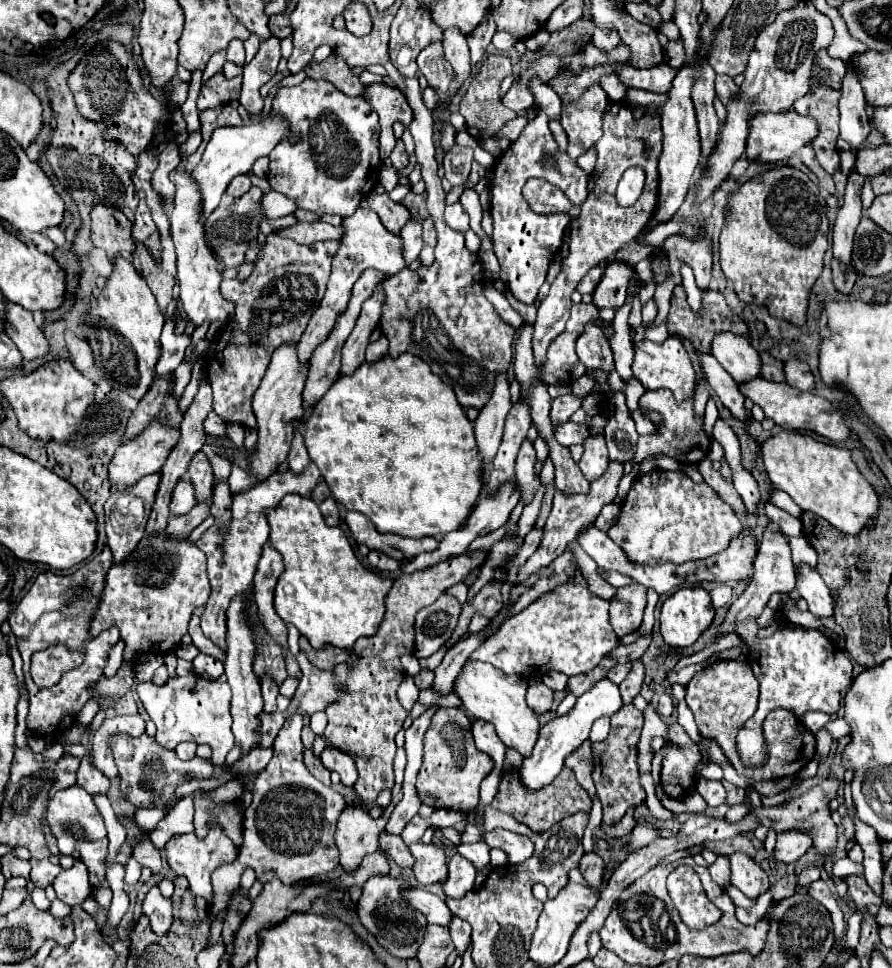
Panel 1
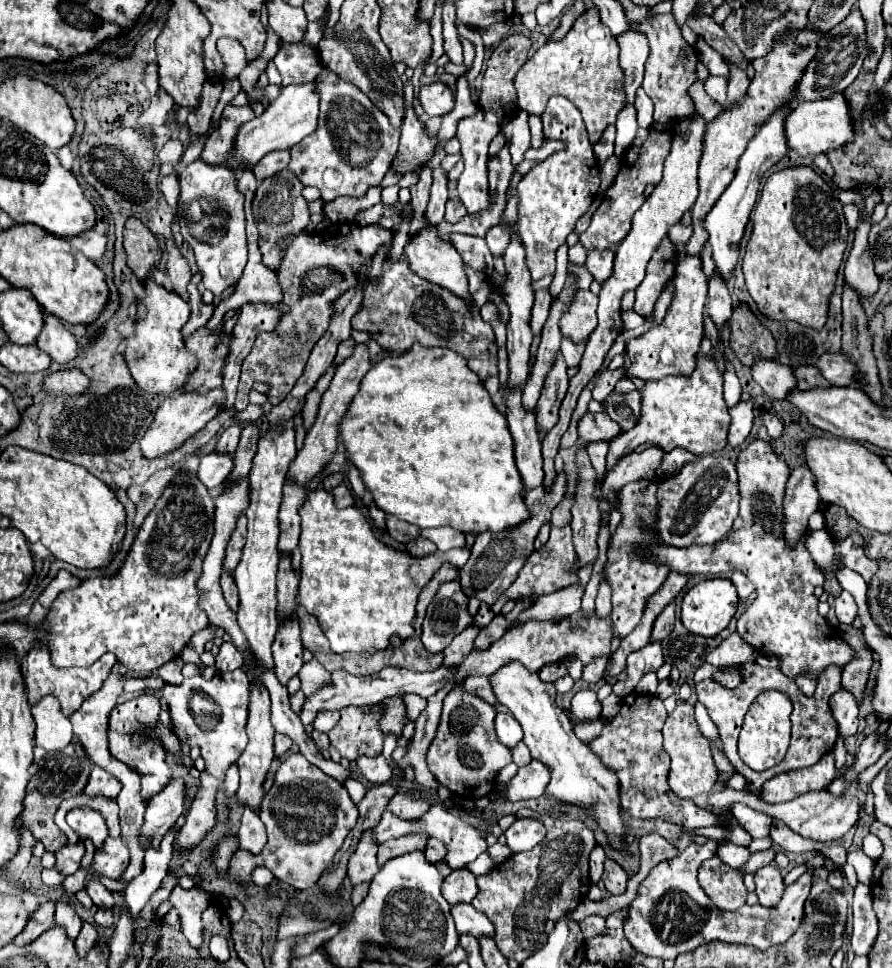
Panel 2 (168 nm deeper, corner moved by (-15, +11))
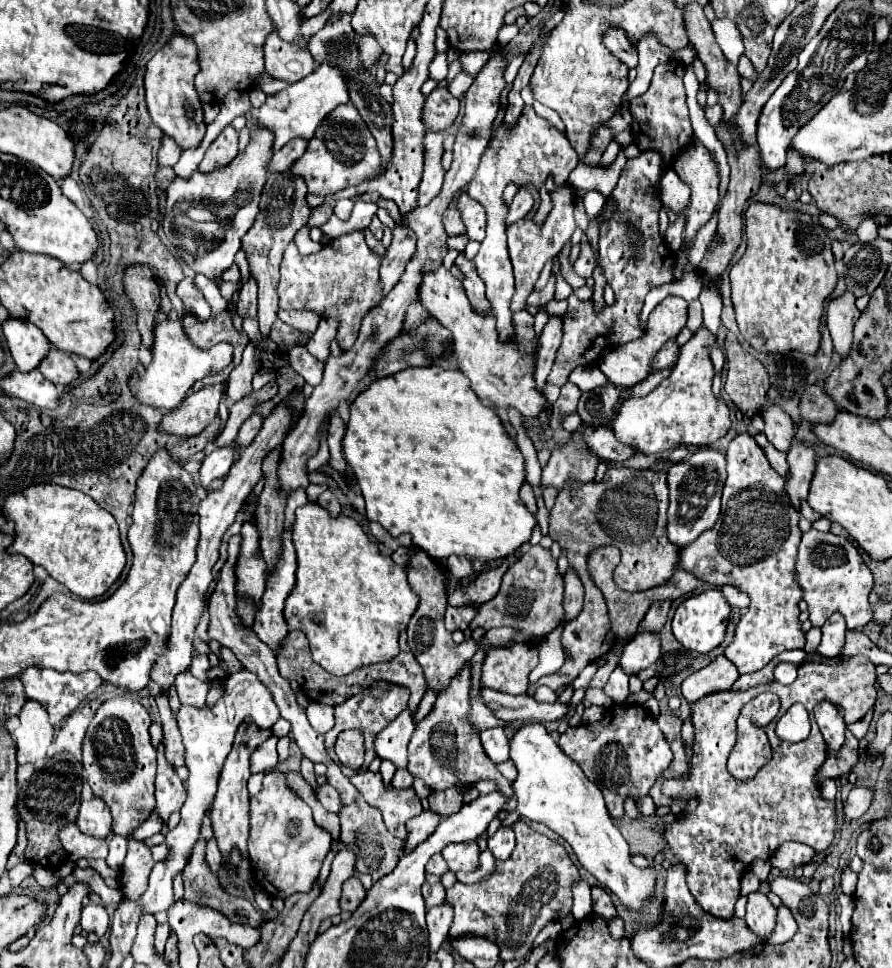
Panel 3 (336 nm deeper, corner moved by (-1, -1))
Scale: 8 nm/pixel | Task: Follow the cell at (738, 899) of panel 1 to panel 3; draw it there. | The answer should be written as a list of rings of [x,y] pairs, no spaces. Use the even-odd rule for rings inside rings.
[[[745,874],[743,878],[741,878],[741,894],[743,896],[747,896],[747,894],[751,894],[751,892],[755,892],[759,888],[759,878],[755,876],[755,874]]]

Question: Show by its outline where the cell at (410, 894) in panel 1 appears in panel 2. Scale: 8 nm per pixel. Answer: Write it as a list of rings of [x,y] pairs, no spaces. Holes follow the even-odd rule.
[[[471,904],[453,906],[451,914],[455,918],[455,928],[459,930],[459,934],[471,934],[475,938],[493,938],[495,926],[491,926],[489,918],[485,914],[479,914]]]

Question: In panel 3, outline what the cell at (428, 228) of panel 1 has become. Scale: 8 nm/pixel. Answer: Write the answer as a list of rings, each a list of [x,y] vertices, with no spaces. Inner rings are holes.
[[[451,204],[445,214],[443,214],[443,226],[445,226],[445,232],[447,236],[459,236],[459,234],[465,234],[465,226],[461,222],[461,216],[457,214],[457,208]]]

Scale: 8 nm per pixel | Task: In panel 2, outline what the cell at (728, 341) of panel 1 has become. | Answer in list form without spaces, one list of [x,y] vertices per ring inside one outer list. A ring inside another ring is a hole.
[[[759,360],[751,366],[753,380],[765,390],[773,400],[785,400],[791,390],[797,388],[793,370],[775,360]]]

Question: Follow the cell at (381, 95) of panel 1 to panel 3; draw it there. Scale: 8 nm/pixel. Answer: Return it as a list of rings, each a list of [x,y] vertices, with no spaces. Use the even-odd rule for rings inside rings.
[[[437,86],[431,94],[425,96],[421,120],[425,128],[441,132],[453,124],[459,114],[459,100],[453,98],[445,86]]]

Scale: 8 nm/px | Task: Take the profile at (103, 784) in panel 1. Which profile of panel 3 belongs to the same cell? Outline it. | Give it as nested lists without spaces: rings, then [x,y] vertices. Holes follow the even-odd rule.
[[[93,796],[91,800],[83,800],[77,816],[77,826],[85,830],[85,834],[93,834],[97,838],[107,838],[111,828],[111,812],[101,798]]]

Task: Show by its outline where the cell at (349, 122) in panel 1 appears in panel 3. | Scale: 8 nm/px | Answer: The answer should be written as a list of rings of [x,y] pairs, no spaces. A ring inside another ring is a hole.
[[[343,104],[337,106],[329,114],[329,118],[321,122],[313,138],[309,140],[305,154],[289,166],[289,172],[305,180],[309,194],[329,196],[349,186],[357,186],[361,182],[371,182],[379,178],[385,172],[385,166],[381,164],[381,154],[377,150],[375,138],[369,134],[369,128],[357,114],[355,106]]]

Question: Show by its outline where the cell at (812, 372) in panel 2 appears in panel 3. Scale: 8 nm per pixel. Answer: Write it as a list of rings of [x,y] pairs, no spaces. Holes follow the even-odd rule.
[[[813,384],[807,386],[803,392],[799,400],[799,412],[801,418],[807,422],[831,422],[833,414],[837,412],[837,406],[833,400],[829,400],[821,386]]]

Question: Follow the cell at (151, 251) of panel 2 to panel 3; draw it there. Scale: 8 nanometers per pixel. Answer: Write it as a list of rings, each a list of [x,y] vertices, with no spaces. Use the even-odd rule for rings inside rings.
[[[131,264],[123,270],[125,294],[137,312],[137,328],[141,332],[143,344],[149,348],[153,344],[153,322],[159,310],[159,286],[145,264]]]

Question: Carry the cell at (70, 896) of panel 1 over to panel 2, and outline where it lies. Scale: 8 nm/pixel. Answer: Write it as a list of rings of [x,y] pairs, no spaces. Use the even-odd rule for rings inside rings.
[[[97,880],[87,884],[87,894],[91,896],[91,900],[93,900],[93,904],[97,908],[105,908],[105,910],[113,910],[115,908],[113,894],[101,882],[97,882]]]

